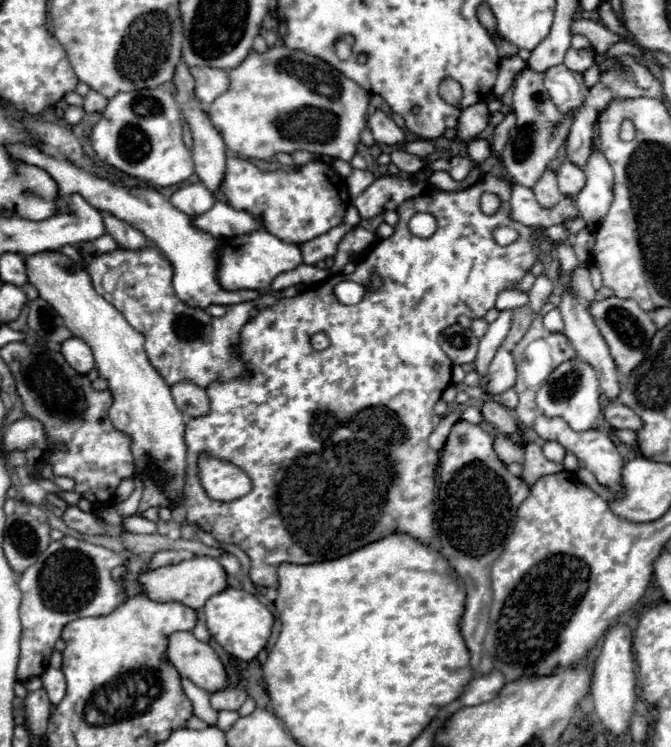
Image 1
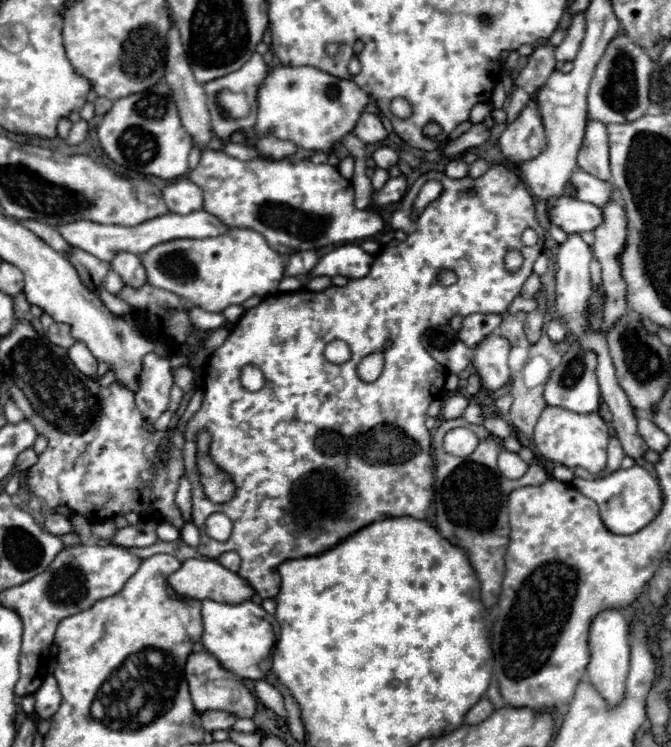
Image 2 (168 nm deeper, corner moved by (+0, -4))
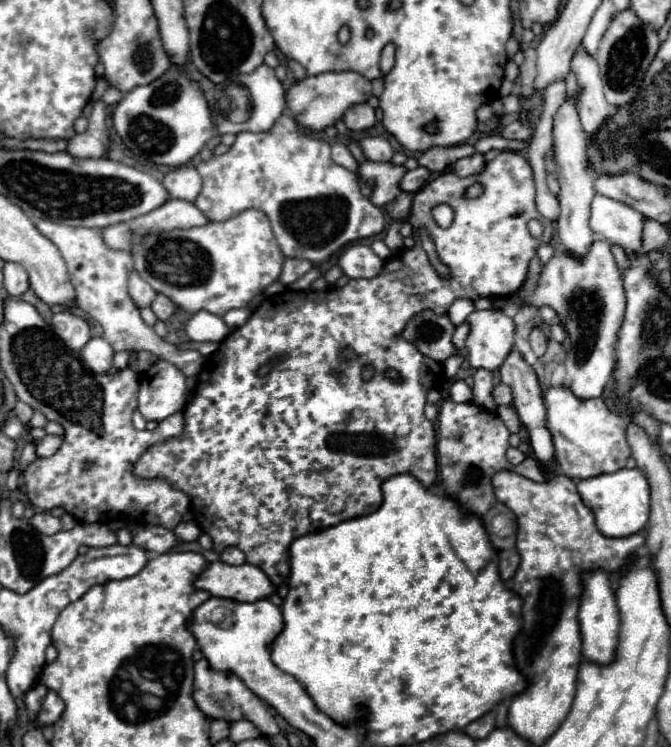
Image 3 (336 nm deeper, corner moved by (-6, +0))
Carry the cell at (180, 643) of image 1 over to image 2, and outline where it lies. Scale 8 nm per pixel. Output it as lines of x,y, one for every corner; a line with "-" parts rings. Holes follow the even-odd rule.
206,650
188,656
186,680
190,686
190,696
192,696
194,708
200,714
206,710
222,710
222,712
232,712
236,718
252,718
256,712
256,698
250,694
250,690
244,686
244,682
236,674
224,670
218,664
218,660
212,654
208,654

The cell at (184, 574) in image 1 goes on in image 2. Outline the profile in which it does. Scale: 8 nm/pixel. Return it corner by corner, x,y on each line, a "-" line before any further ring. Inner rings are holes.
192,558
192,560
182,562
182,568
178,572
174,572
168,578
168,582
180,596
186,596
192,600
212,598
212,600
224,602
224,604
242,604
256,594
254,588
244,578
240,578
236,572
230,572
228,568
224,568
222,564
218,564
216,560
210,560
210,558

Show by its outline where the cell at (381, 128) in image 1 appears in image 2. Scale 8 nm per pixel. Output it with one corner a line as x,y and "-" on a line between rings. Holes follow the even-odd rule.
364,112
360,116
360,120
356,122
356,128
352,130
352,134
358,136
364,144
376,144
376,142
386,138
386,130
384,130
380,118
376,114
368,114
368,112

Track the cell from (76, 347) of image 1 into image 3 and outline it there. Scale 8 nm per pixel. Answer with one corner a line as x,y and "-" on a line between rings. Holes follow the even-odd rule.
94,336
90,338
90,342
80,350
86,366
92,370
92,372
108,372
112,368
112,356
114,356
114,350
110,348
110,344
100,338
100,336

